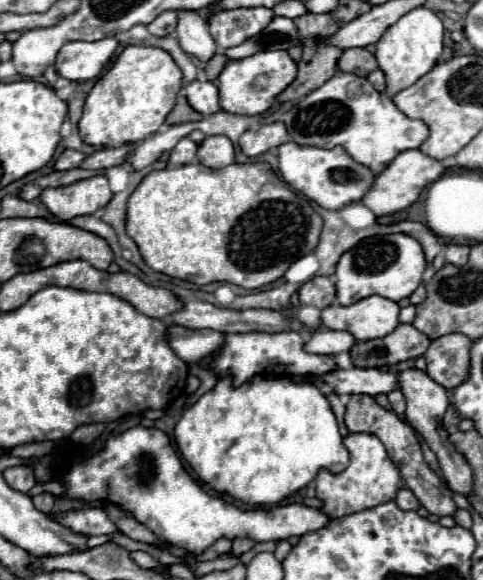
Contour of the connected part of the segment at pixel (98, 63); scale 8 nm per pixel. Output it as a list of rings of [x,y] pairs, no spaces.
[[[104,38],[98,42],[68,42],[56,56],[56,72],[72,82],[92,80],[106,66],[118,46],[116,38]]]

